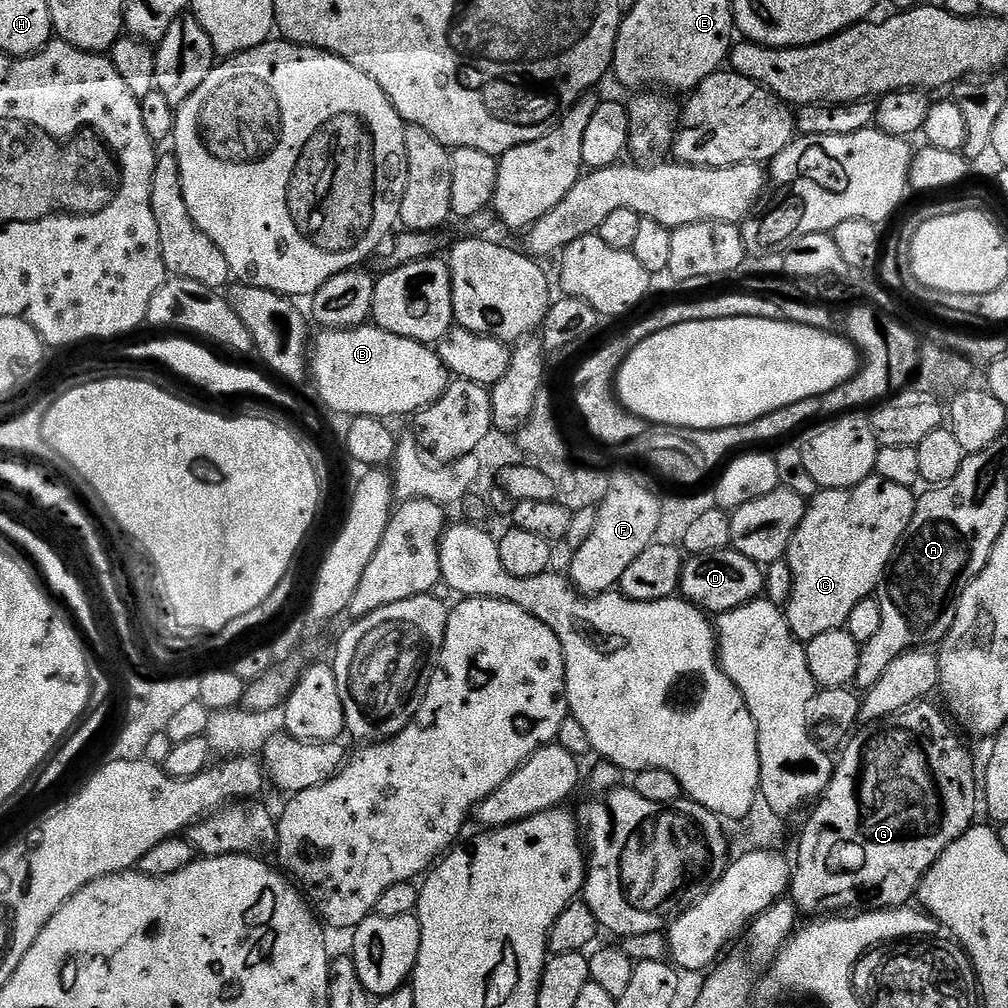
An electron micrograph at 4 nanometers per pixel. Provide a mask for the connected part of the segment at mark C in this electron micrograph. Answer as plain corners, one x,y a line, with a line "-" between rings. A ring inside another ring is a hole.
875,474
853,488
817,491
807,501
804,517
790,542
786,557
790,570
794,570
794,594
786,605
786,615
790,630
800,641
818,638
818,634
826,634
826,630
844,628
854,606
869,599
879,589
884,571
896,555
900,540
914,518
917,503
918,496
913,489
886,482
886,478

